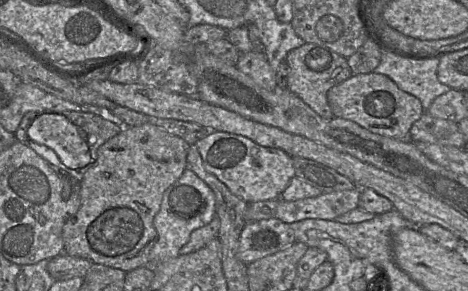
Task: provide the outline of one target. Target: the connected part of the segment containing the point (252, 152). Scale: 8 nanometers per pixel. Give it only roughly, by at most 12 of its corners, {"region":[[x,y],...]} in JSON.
{"region":[[207,130],[205,169],[248,204],[278,199],[292,157]]}

